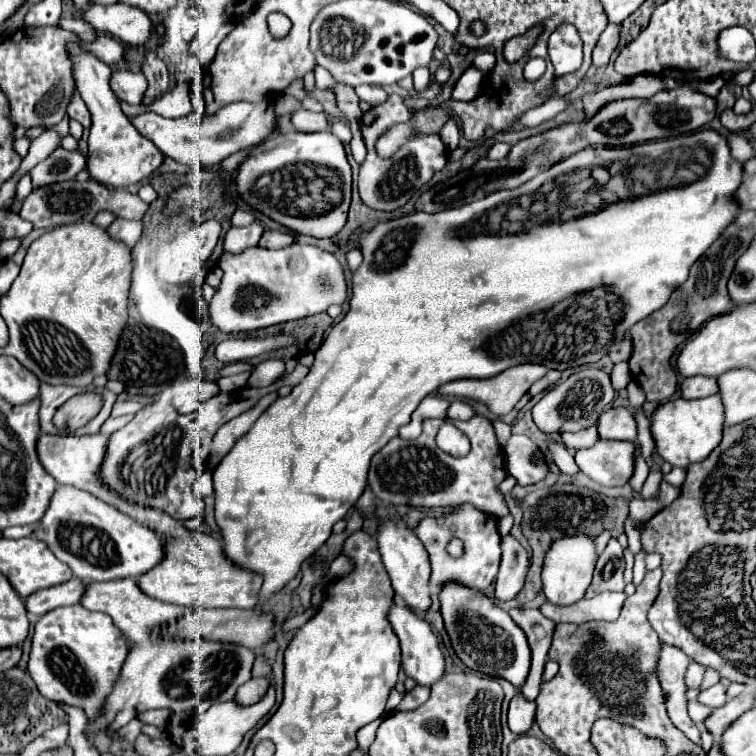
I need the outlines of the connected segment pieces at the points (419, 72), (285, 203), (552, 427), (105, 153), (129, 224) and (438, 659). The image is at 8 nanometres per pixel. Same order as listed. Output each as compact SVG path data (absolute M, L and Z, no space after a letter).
M417 68L413 72L413 80L415 80L415 90L417 92L429 88L429 84L431 84L431 72L429 72L429 68Z
M285 132L267 138L255 146L239 164L235 186L239 198L287 226L295 234L329 238L337 234L347 220L351 202L351 166L347 162L345 146L331 132Z
M583 368L571 374L567 380L551 386L545 396L533 406L533 420L545 434L553 432L579 432L597 422L599 414L613 402L615 390L611 378L601 368Z
M67 42L65 50L73 66L75 86L91 112L89 152L87 152L89 176L95 182L113 188L125 188L137 184L163 162L163 154L155 148L155 144L151 144L151 140L141 136L137 128L131 124L131 120L123 114L117 96L109 88L111 68L105 62L101 62L97 56L91 56L91 52L81 48L77 42Z
M113 220L107 228L107 234L119 242L123 242L127 248L133 248L141 236L143 224L139 220Z
M393 604L389 612L389 622L401 640L401 666L407 674L407 678L413 678L419 686L433 686L443 674L445 674L445 658L443 652L439 650L437 636L431 632L431 626L425 622L421 614L415 614L413 610Z

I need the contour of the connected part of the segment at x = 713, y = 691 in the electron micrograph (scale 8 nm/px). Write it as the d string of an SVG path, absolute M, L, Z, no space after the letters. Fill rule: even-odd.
M715 684L707 690L701 690L699 696L697 696L697 702L703 704L703 706L709 706L709 708L719 708L727 702L727 696L725 696L725 686L723 684Z

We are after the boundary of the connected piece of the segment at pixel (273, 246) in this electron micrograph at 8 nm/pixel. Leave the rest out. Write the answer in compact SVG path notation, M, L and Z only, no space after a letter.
M267 230L261 236L259 246L261 248L269 248L269 250L277 250L277 248L287 248L295 242L295 234L291 232L279 232L279 230Z

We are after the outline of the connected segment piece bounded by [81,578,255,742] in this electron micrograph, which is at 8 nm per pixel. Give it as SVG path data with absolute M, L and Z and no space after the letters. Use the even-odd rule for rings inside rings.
M135 578L87 582L81 604L87 610L109 614L113 624L123 632L131 647L121 668L121 674L113 684L111 694L103 702L103 710L99 712L99 716L87 722L83 734L89 742L93 742L93 736L97 732L105 728L119 730L127 722L131 722L139 712L149 708L191 712L205 698L209 700L215 698L215 702L233 700L237 688L251 678L251 666L255 656L249 648L223 642L209 642L209 640L189 640L189 642L159 640L153 634L153 630L181 616L185 608L145 596L139 590Z

